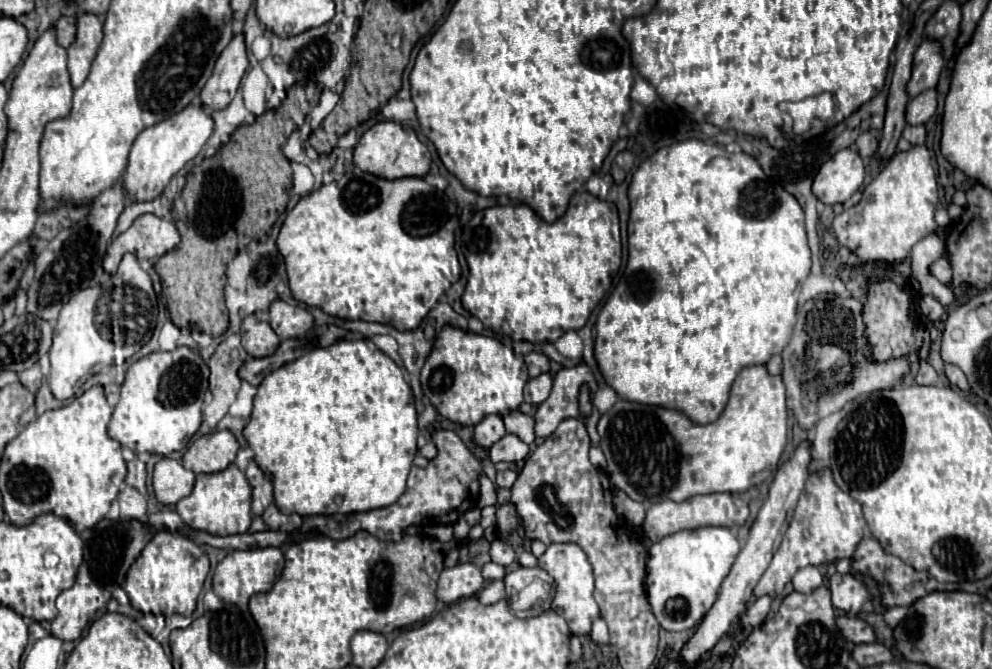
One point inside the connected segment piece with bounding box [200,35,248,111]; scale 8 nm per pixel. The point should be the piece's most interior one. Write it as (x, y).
(222, 86)

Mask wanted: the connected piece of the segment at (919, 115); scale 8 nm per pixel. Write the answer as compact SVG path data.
M928 89L926 93L920 93L918 97L910 99L906 109L906 121L910 125L922 125L926 123L936 111L936 91Z

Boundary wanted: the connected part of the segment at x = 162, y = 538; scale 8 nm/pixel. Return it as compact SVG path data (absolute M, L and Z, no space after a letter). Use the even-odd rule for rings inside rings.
M158 531L144 547L136 563L130 567L124 591L128 593L134 609L143 614L192 615L196 609L196 599L208 575L208 569L210 569L208 555L200 545L178 533Z

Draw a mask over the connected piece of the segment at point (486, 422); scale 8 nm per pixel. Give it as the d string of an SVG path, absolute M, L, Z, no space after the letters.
M488 415L488 417L484 417L476 425L476 429L474 429L474 441L480 447L484 447L484 449L492 447L504 435L506 435L506 429L504 429L504 423L502 423L502 417L500 415Z

